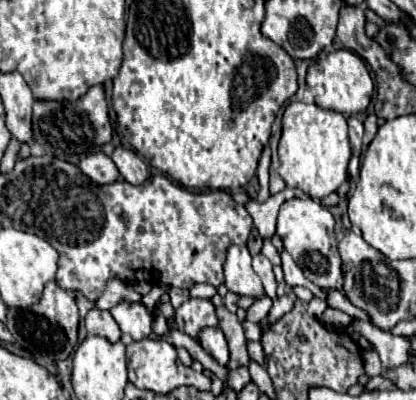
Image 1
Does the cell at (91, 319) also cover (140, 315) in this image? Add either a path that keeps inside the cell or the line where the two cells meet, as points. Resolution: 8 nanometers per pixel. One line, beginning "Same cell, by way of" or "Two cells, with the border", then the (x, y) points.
Two cells, with the border (109, 311), (109, 313), (112, 313), (114, 320), (116, 320), (117, 322), (117, 325), (120, 327), (121, 333), (123, 334), (123, 338)

